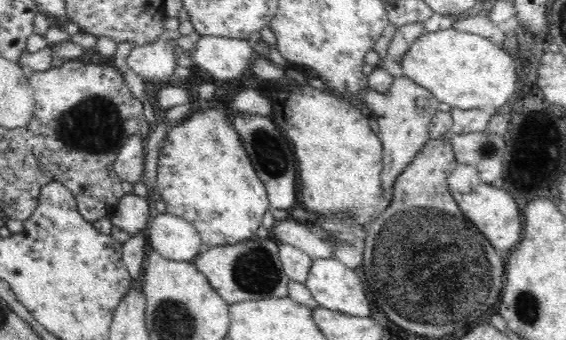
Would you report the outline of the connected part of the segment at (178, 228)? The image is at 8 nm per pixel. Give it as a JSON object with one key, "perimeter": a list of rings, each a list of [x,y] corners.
{"perimeter":[[[169,212],[159,213],[148,221],[144,234],[153,250],[173,261],[192,263],[204,249],[193,224]]]}

